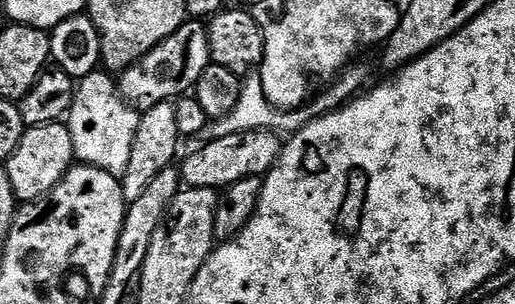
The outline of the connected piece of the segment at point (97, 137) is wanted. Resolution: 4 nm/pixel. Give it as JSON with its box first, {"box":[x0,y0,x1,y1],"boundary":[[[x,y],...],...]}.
{"box":[67,71,141,179],"boundary":[[[94,71],[76,82],[67,124],[73,155],[80,164],[94,165],[118,179],[124,177],[131,159],[131,143],[135,143],[135,131],[139,131],[140,122],[141,113],[122,97],[112,72]]]}

